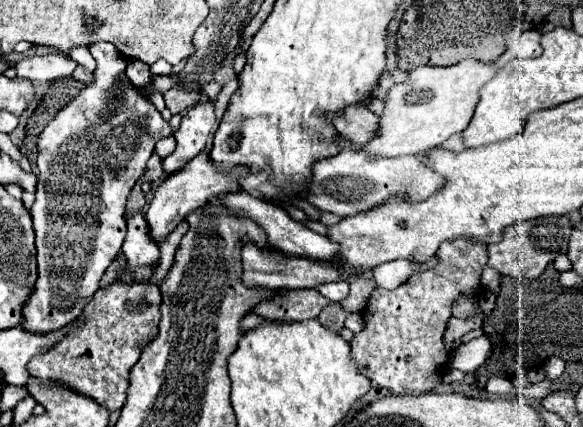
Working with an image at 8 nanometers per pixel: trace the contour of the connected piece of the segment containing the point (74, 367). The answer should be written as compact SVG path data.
M150 282L100 288L84 308L80 328L58 342L50 352L34 356L28 362L30 376L64 382L76 392L94 398L106 410L120 410L126 402L130 370L138 362L144 346L158 334L160 304L160 288Z

